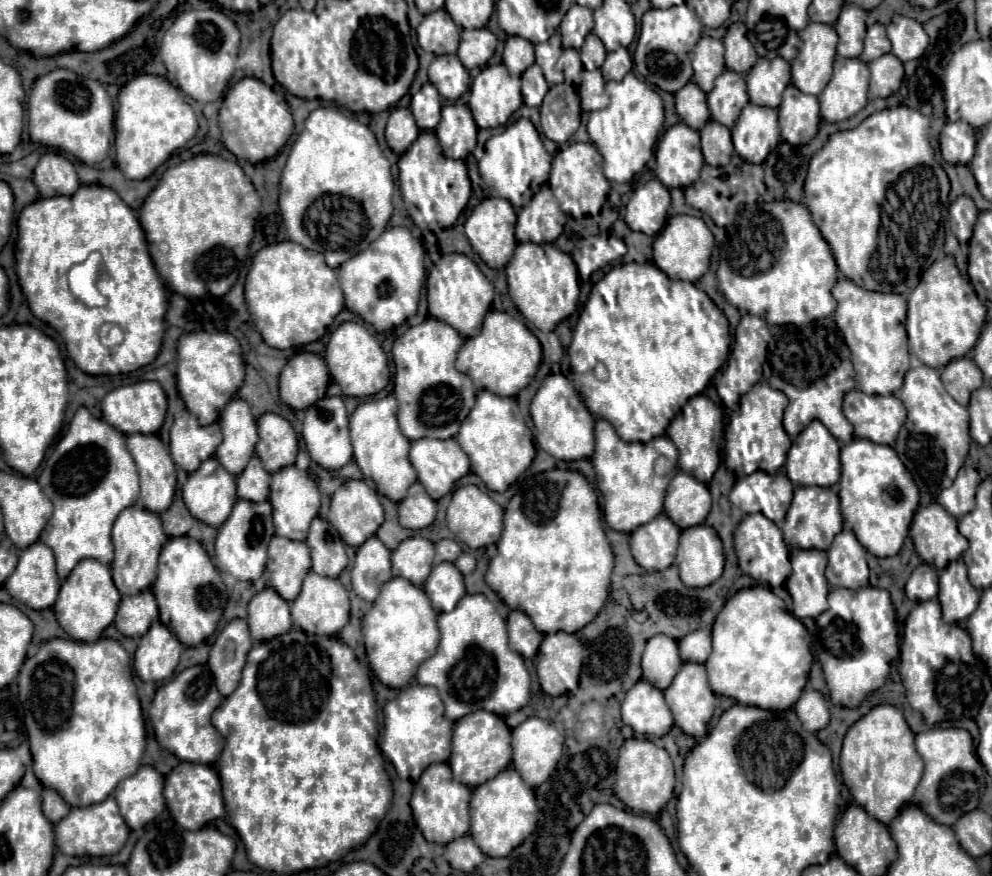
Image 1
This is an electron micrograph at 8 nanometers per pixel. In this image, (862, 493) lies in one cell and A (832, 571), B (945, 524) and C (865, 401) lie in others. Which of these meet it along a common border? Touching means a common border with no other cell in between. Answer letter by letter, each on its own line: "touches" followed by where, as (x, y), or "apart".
A: touches (857, 539)
B: touches (911, 520)
C: touches (873, 441)

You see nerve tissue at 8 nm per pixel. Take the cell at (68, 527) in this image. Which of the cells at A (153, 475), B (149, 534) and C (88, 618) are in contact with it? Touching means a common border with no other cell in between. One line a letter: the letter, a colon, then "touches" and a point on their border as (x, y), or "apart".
A: touches (137, 481)
B: touches (110, 534)
C: touches (84, 559)

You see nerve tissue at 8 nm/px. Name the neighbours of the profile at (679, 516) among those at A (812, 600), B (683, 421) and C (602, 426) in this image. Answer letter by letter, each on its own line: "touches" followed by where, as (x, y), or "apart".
A: apart
B: touches (693, 476)
C: touches (666, 491)

